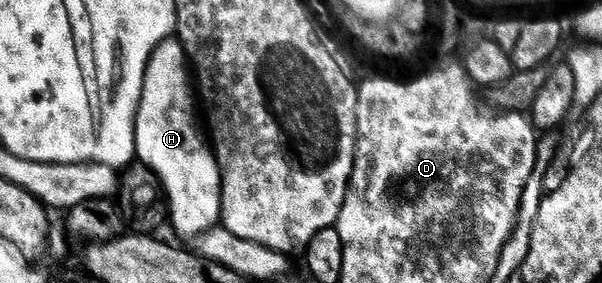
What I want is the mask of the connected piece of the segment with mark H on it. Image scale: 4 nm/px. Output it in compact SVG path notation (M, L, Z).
M169 40L160 42L158 48L150 56L148 67L144 73L144 87L140 96L140 107L136 113L136 158L143 165L146 165L156 173L156 177L160 179L163 197L166 199L166 210L170 215L170 226L177 230L184 238L199 239L201 234L206 234L211 230L217 229L218 223L221 221L220 216L220 166L216 162L216 155L210 149L209 143L206 141L205 131L196 123L196 110L198 114L198 102L194 97L194 86L190 81L190 63L188 55L184 53L184 46L179 40Z

